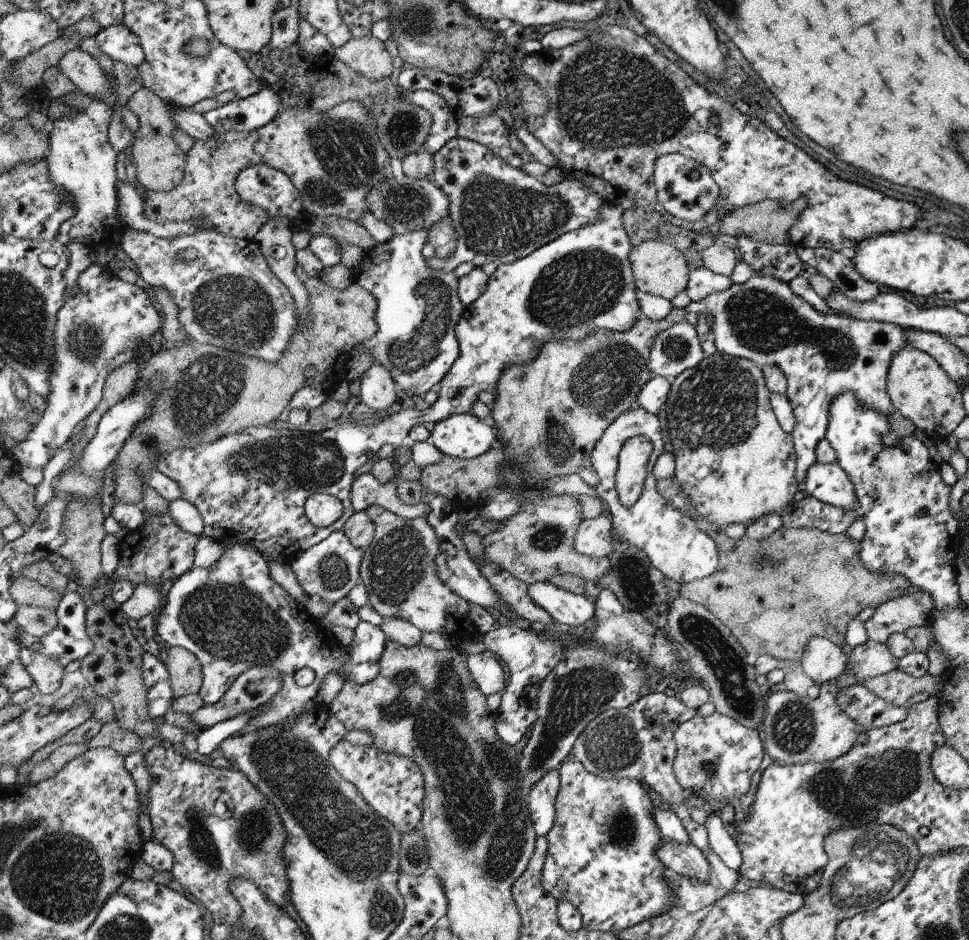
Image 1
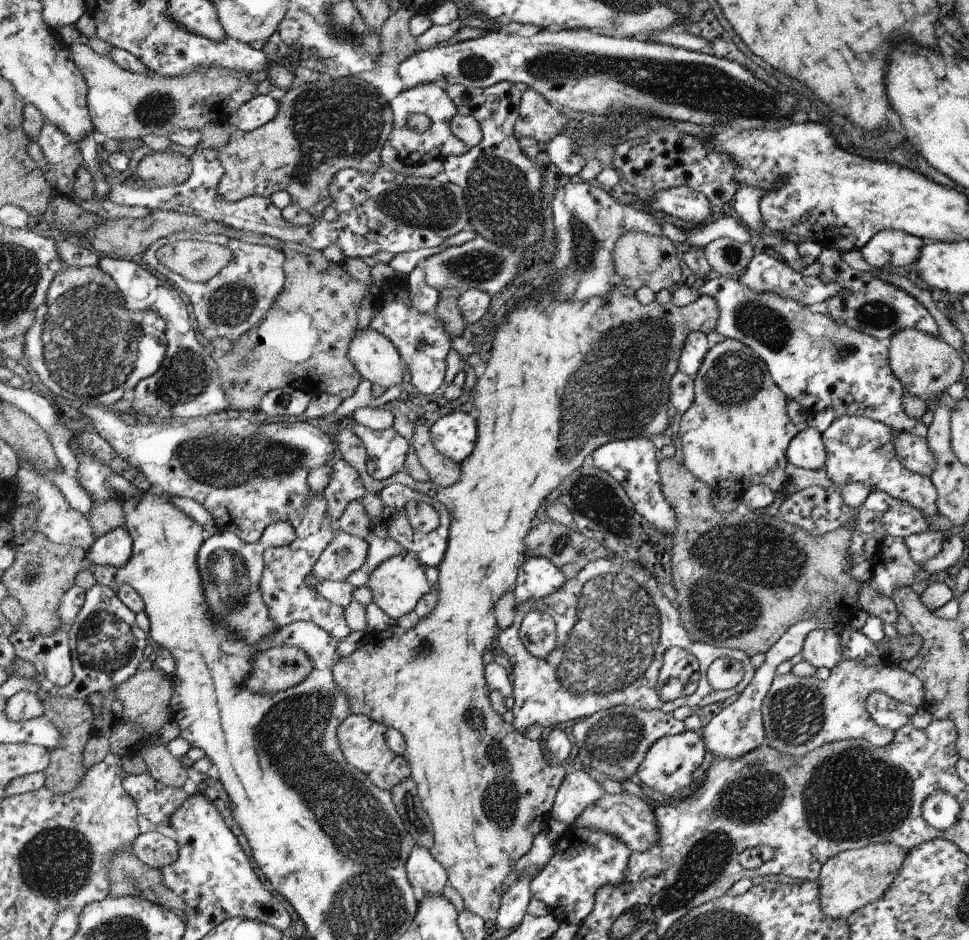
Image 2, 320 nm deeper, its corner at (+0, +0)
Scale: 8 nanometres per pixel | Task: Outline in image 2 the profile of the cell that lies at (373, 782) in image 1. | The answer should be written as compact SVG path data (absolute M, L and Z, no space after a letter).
M356 713L343 720L340 728L337 729L337 736L345 759L357 769L362 769L376 786L389 791L402 779L410 777L411 769L404 756L394 753L386 745L387 729L388 726L382 721L373 721L365 714Z

